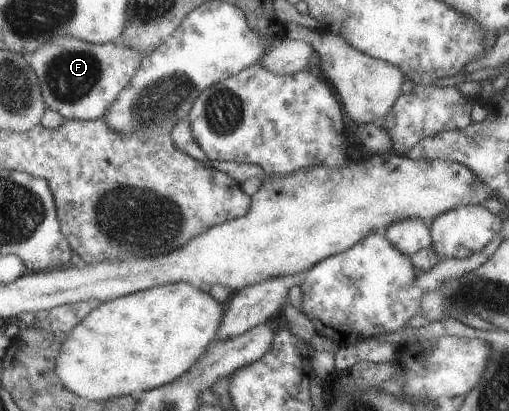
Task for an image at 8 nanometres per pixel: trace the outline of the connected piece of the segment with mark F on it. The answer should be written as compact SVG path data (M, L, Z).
M55 35L24 56L28 56L27 64L36 76L45 108L64 119L84 121L100 119L106 113L144 58L140 51L124 44L90 44Z

